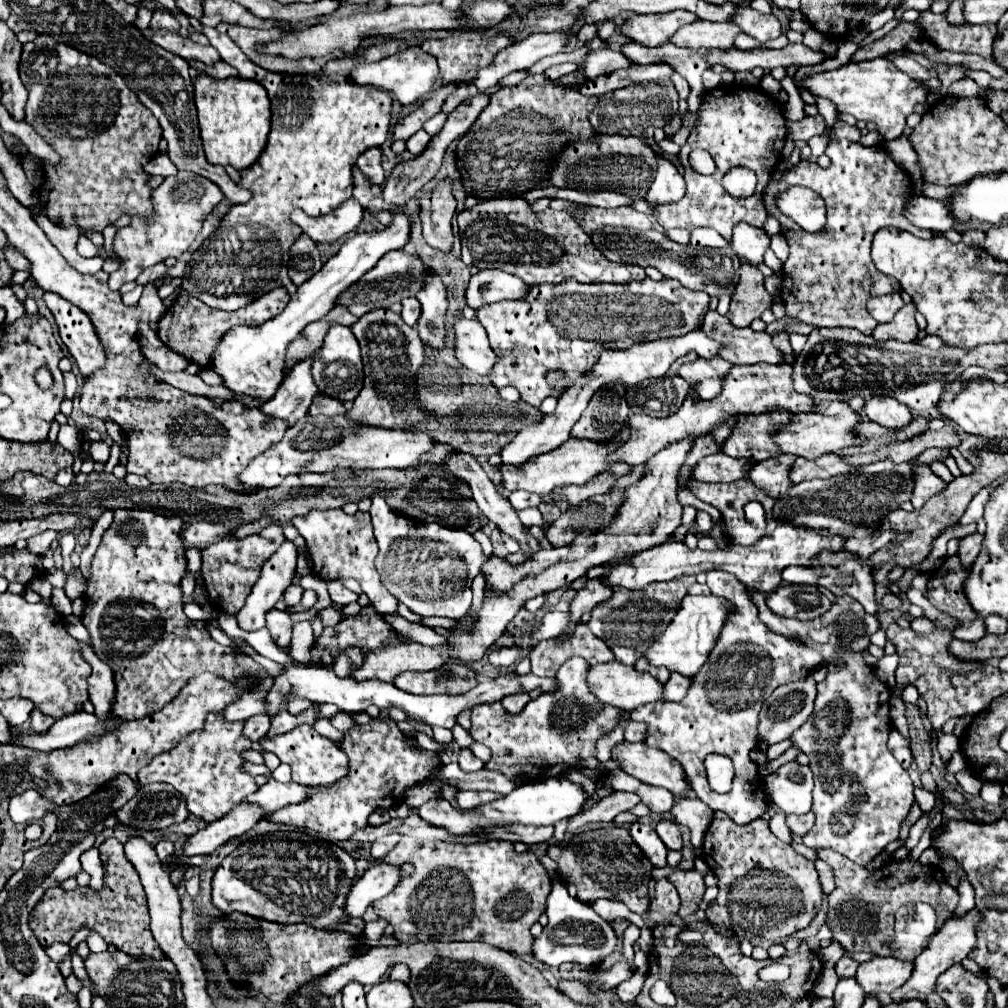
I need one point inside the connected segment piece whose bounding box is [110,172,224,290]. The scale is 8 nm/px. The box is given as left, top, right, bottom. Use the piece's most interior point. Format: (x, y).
(182, 202)

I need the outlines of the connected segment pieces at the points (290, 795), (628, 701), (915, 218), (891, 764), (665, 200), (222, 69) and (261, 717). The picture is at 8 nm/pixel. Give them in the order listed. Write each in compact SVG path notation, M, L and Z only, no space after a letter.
M270 778L264 786L258 788L260 792L250 798L250 802L258 802L260 806L264 806L266 812L274 812L278 808L284 808L288 804L296 804L296 802L304 802L310 792L308 792L308 786L300 786L296 782L288 782L288 784L282 784L282 782L276 782L274 778Z
M616 660L610 664L592 666L588 672L588 684L590 690L598 696L598 700L602 700L604 704L614 704L624 712L632 712L642 704L664 700L664 684L660 684L650 672L638 672L634 666L626 666Z
M916 196L914 202L906 204L906 218L918 226L926 228L932 232L946 232L954 228L954 216L950 208L936 198L926 198L926 196Z
M842 648L834 662L828 662L826 678L818 684L818 696L814 702L814 714L810 720L798 728L792 736L794 746L798 746L804 754L810 756L810 768L814 772L814 804L812 812L816 814L814 828L804 836L804 844L808 848L832 848L846 856L848 860L864 866L868 864L880 850L886 848L888 842L898 838L898 830L902 820L908 816L912 800L914 800L914 784L908 772L898 764L892 752L886 746L890 734L890 688L876 676L872 666L866 662L868 650L850 650Z
M658 158L656 180L646 192L646 200L654 208L658 208L662 204L674 204L682 200L684 194L686 194L686 184L684 184L682 174L678 174L678 170L666 158Z
M190 62L190 66L196 66L200 68L202 72L210 74L210 76L216 76L216 78L226 78L226 76L236 76L236 70L230 66L230 72L226 72L226 64L224 62L218 62L216 66L204 66L204 64L198 64L198 62Z
M258 714L258 716L252 716L252 718L244 720L244 730L242 730L242 734L244 734L248 740L256 742L256 740L260 740L262 736L266 736L268 728L270 728L270 718L268 718L266 714Z

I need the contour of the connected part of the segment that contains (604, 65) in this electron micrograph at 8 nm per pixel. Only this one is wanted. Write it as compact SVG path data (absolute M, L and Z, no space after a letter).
M594 50L588 54L588 58L584 62L584 72L586 72L586 78L598 78L598 76L610 74L614 70L632 68L632 66L634 66L634 62L630 58L626 58L622 52Z

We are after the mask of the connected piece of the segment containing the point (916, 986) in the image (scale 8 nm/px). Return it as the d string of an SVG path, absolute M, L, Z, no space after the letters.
M972 908L972 910L968 910L966 914L962 914L962 916L958 916L958 918L948 918L948 920L944 922L944 926L932 936L932 940L928 942L926 950L914 960L914 976L910 976L910 980L902 986L902 990L890 994L892 1000L900 1002L900 1000L908 994L908 990L918 990L918 992L922 992L922 994L934 992L936 978L938 978L946 968L950 968L950 964L962 962L962 960L976 948L976 940L978 940L978 938L976 938L976 930L978 930L980 924L982 924L982 914L980 914L978 908Z

